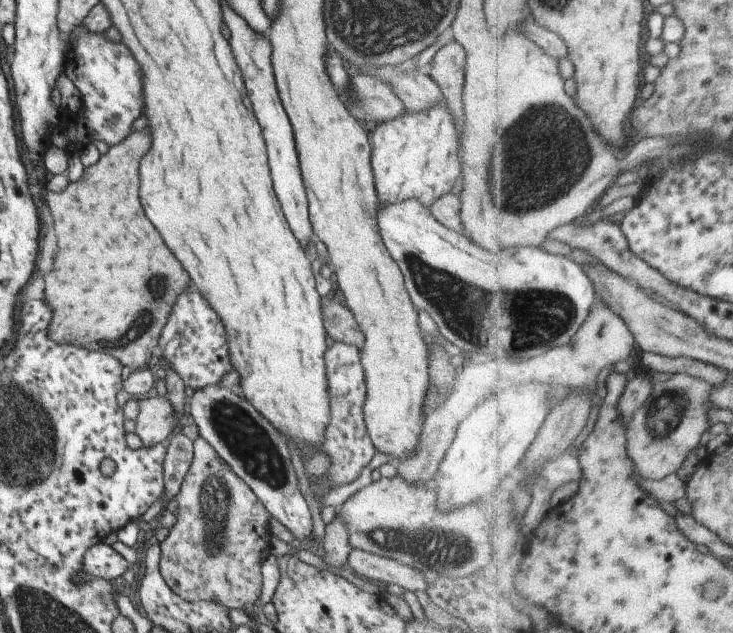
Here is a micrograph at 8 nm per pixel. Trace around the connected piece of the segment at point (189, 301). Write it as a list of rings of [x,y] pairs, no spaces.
[[[189,290],[174,299],[169,318],[162,327],[161,338],[158,338],[156,355],[181,377],[186,386],[194,389],[217,385],[220,378],[232,370],[223,326],[197,290]]]

